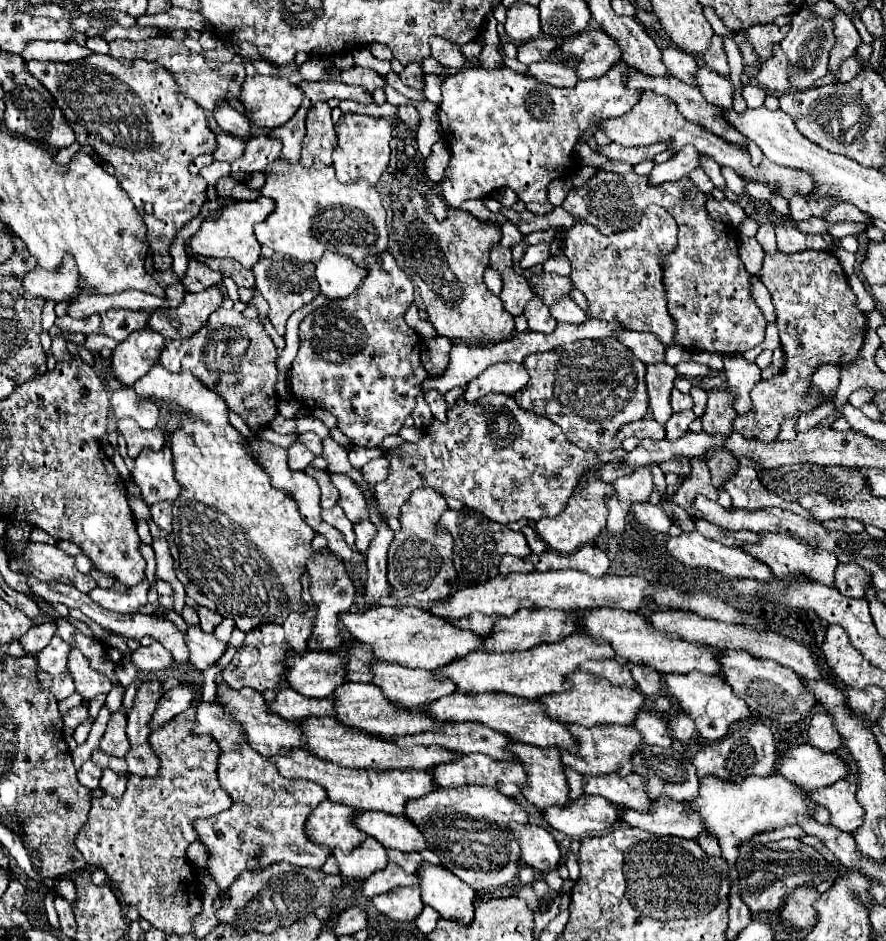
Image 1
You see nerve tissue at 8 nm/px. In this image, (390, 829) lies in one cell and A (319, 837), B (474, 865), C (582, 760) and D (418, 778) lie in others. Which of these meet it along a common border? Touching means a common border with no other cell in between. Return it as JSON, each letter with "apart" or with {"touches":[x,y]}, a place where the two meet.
{"A":{"touches":[357,826]},"B":{"touches":[418,829]},"C":"apart","D":{"touches":[380,810]}}

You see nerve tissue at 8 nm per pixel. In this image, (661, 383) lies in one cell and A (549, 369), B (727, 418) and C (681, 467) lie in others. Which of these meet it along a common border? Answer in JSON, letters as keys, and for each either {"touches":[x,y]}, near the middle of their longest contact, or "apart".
{"A":{"touches":[647,390]},"B":"apart","C":"apart"}

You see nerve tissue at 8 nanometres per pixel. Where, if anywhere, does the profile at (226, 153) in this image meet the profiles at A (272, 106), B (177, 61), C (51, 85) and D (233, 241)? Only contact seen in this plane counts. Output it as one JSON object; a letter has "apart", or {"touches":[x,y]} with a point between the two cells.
{"A":"apart","B":"apart","C":{"touches":[215,144]},"D":"apart"}

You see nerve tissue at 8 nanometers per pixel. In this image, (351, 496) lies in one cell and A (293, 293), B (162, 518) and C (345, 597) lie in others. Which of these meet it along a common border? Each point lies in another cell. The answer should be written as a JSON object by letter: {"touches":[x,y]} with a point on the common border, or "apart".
{"A":"apart","B":"apart","C":"apart"}

